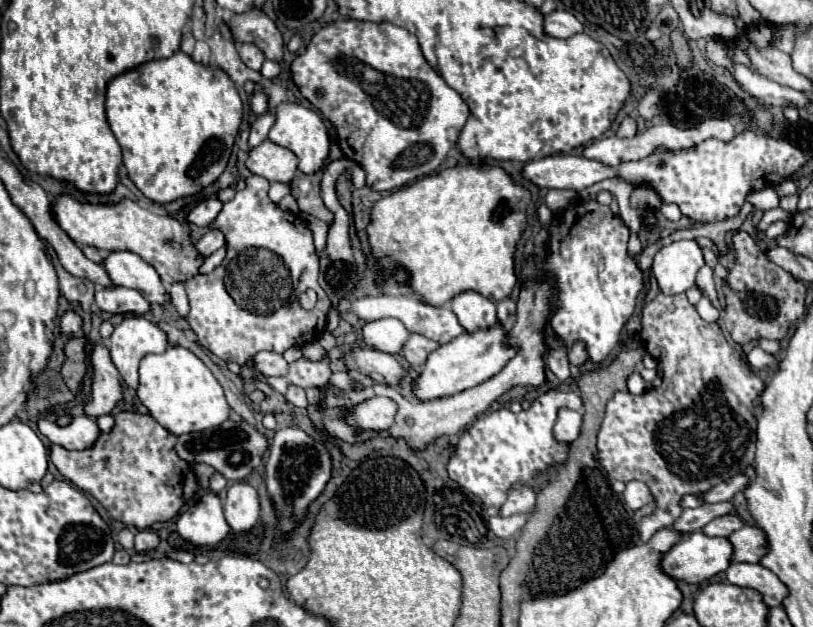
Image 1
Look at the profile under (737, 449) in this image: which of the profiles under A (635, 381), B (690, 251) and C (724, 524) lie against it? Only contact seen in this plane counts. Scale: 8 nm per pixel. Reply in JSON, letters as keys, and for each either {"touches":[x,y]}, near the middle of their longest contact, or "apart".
{"A":{"touches":[639,394]},"B":{"touches":[672,295]},"C":"apart"}

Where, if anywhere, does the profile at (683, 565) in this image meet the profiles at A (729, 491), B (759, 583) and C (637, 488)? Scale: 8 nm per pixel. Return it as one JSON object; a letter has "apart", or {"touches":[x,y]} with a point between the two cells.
{"A":"apart","B":{"touches":[726,568]},"C":"apart"}

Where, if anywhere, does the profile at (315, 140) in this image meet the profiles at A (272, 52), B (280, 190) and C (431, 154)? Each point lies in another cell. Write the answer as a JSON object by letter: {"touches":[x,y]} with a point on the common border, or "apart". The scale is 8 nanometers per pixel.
{"A":"apart","B":"apart","C":{"touches":[318,112]}}

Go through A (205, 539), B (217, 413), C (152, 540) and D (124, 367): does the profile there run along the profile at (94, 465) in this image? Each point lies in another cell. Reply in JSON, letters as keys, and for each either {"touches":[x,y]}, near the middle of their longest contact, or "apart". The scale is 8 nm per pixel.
{"A":{"touches":[181,511]},"B":{"touches":[160,424]},"C":{"touches":[144,529]},"D":"apart"}

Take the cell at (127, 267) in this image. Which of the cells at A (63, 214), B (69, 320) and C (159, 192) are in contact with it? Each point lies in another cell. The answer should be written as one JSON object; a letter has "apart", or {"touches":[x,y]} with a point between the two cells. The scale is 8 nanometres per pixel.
{"A":{"touches":[144,261]},"B":"apart","C":"apart"}

